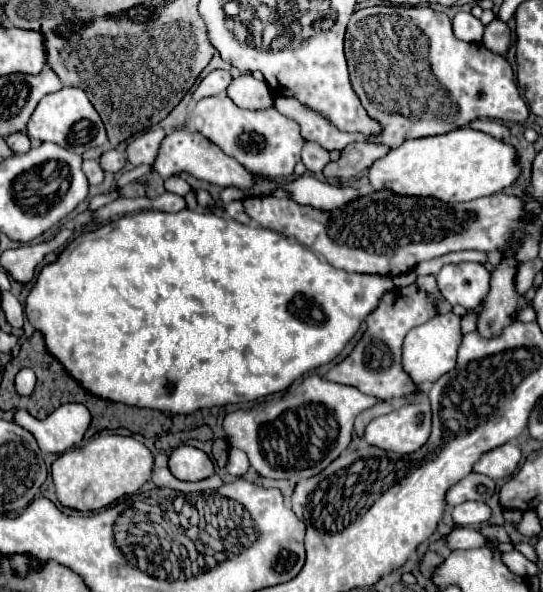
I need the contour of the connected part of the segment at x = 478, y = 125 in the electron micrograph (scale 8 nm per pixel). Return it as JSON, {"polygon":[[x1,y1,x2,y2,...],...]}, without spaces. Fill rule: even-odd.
{"polygon":[[477,119,477,121,469,123,469,127,479,129,479,131,485,131,485,133,497,137,497,139,501,139,501,137,509,137,509,135,511,135,509,127,503,125,503,123,499,123,499,121,483,121,483,119]]}

